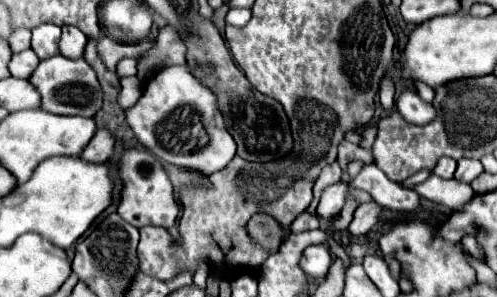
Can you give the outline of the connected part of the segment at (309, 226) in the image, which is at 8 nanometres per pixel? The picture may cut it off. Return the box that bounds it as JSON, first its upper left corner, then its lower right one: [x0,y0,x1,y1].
[290,212,318,234]

